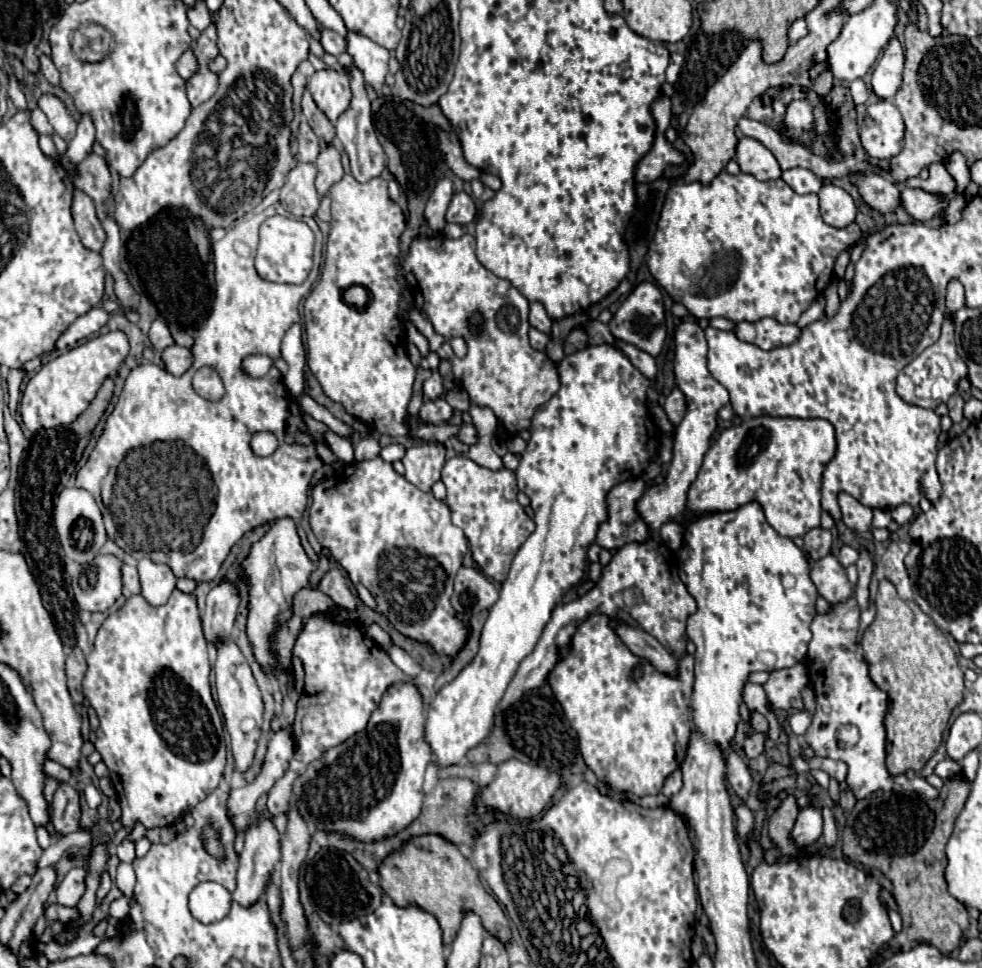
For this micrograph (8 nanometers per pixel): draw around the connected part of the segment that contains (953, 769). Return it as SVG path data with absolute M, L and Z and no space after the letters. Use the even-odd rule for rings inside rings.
M943 759L941 763L937 763L935 773L937 773L941 779L949 779L949 777L961 773L961 765L955 763L955 761L951 761L951 759Z

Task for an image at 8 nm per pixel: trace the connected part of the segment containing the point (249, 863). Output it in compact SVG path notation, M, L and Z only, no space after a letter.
M259 817L249 825L245 833L245 849L239 855L239 871L237 871L237 889L233 893L233 901L237 901L241 907L251 907L255 905L263 895L267 885L273 879L275 865L279 865L281 859L281 847L279 847L281 835L273 827L273 823L265 817Z

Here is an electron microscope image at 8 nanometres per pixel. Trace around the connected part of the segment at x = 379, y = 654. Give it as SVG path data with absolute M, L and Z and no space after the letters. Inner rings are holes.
M329 615L311 617L307 621L295 641L293 655L305 665L305 693L299 699L293 723L295 759L303 763L317 761L327 749L341 745L365 729L387 687L407 679L407 675L393 665L389 655L369 639L361 627L335 623Z

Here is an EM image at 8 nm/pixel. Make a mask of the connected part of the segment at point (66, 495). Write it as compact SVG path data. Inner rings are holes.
M63 489L55 499L53 523L59 535L59 541L71 543L71 531L79 517L85 519L101 519L101 511L95 505L93 497L85 489ZM93 503L93 505L91 505Z

